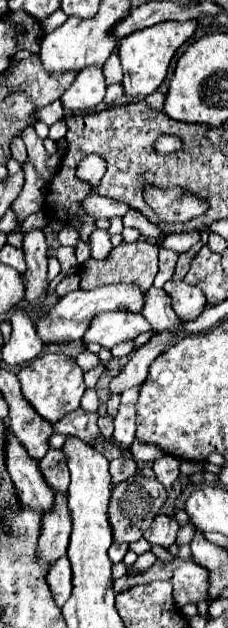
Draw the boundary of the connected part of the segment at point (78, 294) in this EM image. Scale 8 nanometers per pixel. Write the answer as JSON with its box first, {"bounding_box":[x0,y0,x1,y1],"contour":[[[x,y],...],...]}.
{"bounding_box":[38,285,144,343],"contour":[[[106,285],[106,287],[98,287],[92,291],[72,291],[68,295],[64,295],[54,309],[50,309],[50,313],[42,315],[38,321],[38,337],[44,343],[54,343],[54,341],[62,341],[62,339],[82,339],[86,329],[90,327],[92,319],[104,311],[130,311],[130,313],[140,313],[144,307],[144,293],[140,291],[138,285]]]}

